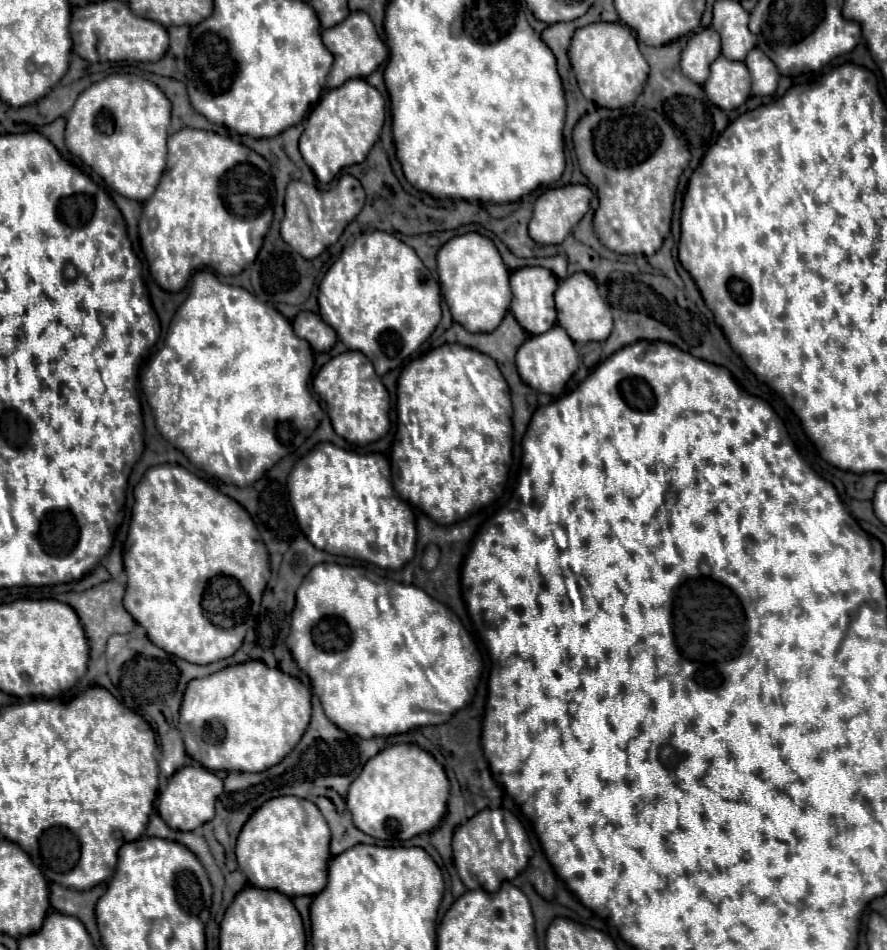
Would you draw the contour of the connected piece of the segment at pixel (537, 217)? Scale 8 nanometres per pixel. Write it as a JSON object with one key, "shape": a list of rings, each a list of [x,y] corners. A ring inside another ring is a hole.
{"shape":[[[566,184],[542,192],[534,202],[532,218],[528,224],[530,238],[540,244],[560,244],[590,208],[590,198],[592,198],[592,190],[586,184]]]}

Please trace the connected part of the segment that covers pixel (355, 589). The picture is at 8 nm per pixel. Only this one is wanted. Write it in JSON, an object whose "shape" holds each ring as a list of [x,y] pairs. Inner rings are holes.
{"shape":[[[316,564],[296,592],[288,648],[298,666],[310,676],[312,690],[318,694],[326,716],[348,734],[360,738],[392,736],[418,726],[448,722],[476,692],[480,676],[478,648],[468,638],[460,618],[424,590],[376,578],[374,572],[358,566]]]}

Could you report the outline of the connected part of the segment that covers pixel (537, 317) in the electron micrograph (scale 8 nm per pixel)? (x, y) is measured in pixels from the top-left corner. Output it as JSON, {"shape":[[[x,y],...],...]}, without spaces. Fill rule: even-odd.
{"shape":[[[526,266],[518,268],[510,274],[510,290],[512,290],[512,306],[518,324],[528,334],[542,334],[548,332],[556,324],[556,310],[554,310],[554,290],[558,286],[558,278],[540,266]]]}

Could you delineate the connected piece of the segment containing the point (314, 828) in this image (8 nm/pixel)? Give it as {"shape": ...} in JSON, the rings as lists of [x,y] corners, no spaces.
{"shape":[[[278,796],[262,804],[244,824],[236,842],[236,858],[240,870],[256,888],[278,890],[290,898],[316,896],[326,886],[330,828],[314,802],[298,796]]]}

